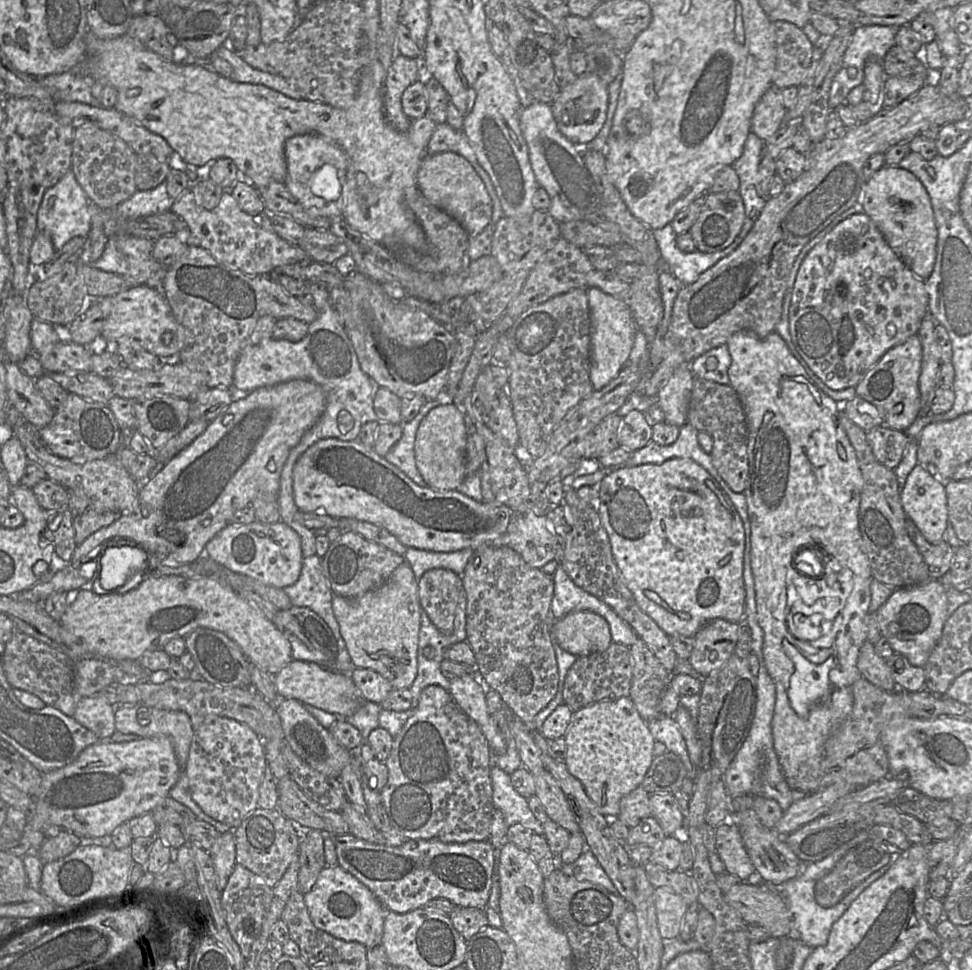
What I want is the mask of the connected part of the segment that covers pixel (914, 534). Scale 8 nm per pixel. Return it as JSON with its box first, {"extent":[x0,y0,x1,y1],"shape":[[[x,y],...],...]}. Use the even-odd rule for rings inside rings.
{"extent":[906,518,955,579],"shape":[[[909,518],[906,520],[906,528],[928,566],[930,579],[941,578],[950,570],[955,549],[944,540],[939,543],[930,543]]]}

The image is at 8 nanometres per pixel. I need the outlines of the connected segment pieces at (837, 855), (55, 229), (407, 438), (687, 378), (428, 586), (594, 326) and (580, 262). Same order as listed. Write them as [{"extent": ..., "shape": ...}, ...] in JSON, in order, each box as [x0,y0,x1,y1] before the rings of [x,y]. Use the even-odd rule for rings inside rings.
[{"extent":[779,830,892,949],"shape":[[[868,830],[860,831],[853,839],[843,844],[840,848],[834,851],[829,856],[824,859],[812,862],[804,863],[802,871],[794,878],[786,881],[781,888],[779,888],[779,893],[781,893],[786,901],[786,904],[790,913],[790,921],[792,934],[791,936],[797,936],[802,942],[804,942],[811,949],[826,945],[832,925],[846,912],[850,907],[851,903],[863,892],[869,885],[871,885],[875,880],[880,878],[892,865],[889,862],[885,867],[872,873],[863,882],[861,882],[857,887],[851,890],[839,903],[833,907],[824,907],[820,905],[817,897],[817,892],[819,892],[819,884],[823,877],[830,872],[833,867],[838,863],[838,861],[852,848],[858,844],[869,839]]]},{"extent":[37,169,91,251],"shape":[[[72,169],[67,171],[53,187],[46,190],[37,214],[37,230],[50,236],[56,251],[74,237],[88,237],[91,229],[89,202]]]},{"extent":[385,390,448,487],"shape":[[[447,390],[442,391],[436,400],[427,400],[413,420],[402,424],[402,437],[385,455],[388,462],[398,467],[421,487],[426,487],[427,484],[416,466],[414,448],[416,433],[421,421],[429,414],[429,412],[438,405],[445,403],[442,400],[445,392],[448,393]]]},{"extent":[657,364,694,427],"shape":[[[682,364],[659,389],[657,405],[664,412],[664,422],[678,427],[687,423],[694,378],[689,364]]]},{"extent":[418,569,467,635],"shape":[[[432,569],[418,580],[418,589],[421,607],[431,622],[444,635],[452,634],[457,605],[467,601],[462,576],[449,569]]]},{"extent":[587,287,639,390],"shape":[[[596,287],[587,288],[591,323],[590,380],[594,390],[600,390],[615,378],[628,362],[639,331],[629,306],[624,300],[615,298]]]},{"extent":[505,237,594,319],"shape":[[[561,237],[551,249],[538,259],[520,293],[506,308],[505,314],[516,319],[532,306],[544,303],[575,288],[587,287],[586,275],[592,269],[594,267],[582,250]]]}]

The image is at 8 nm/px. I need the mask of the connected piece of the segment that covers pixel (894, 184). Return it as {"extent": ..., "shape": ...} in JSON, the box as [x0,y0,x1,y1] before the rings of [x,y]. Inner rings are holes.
{"extent":[862,166,937,280],"shape":[[[883,166],[862,189],[864,213],[876,224],[894,253],[915,276],[926,280],[936,259],[937,226],[930,197],[921,181],[898,166]]]}

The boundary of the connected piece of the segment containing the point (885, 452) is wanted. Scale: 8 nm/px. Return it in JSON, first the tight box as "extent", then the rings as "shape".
{"extent":[866,425,911,470],"shape":[[[885,425],[867,431],[866,438],[875,458],[892,470],[900,463],[908,442],[911,441],[904,431]]]}

